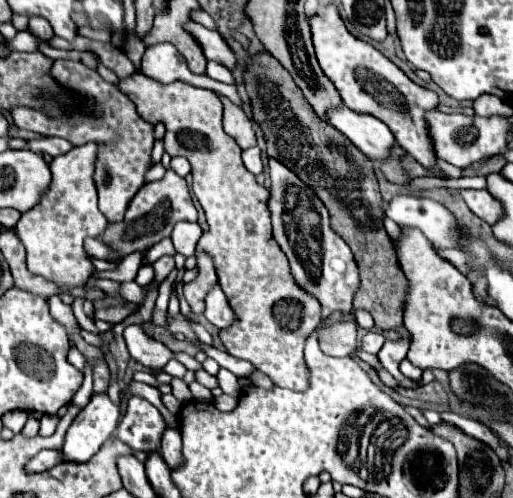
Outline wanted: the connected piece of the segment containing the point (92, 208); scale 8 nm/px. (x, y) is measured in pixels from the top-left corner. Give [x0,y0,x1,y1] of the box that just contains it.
[16,143,108,305]

